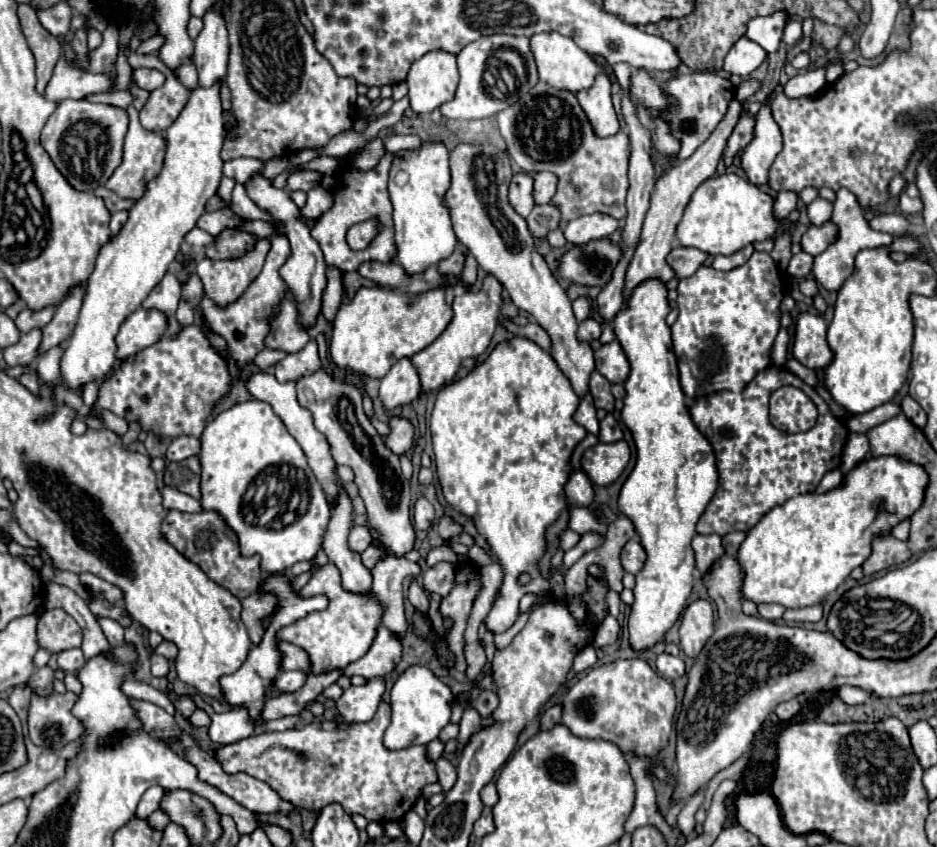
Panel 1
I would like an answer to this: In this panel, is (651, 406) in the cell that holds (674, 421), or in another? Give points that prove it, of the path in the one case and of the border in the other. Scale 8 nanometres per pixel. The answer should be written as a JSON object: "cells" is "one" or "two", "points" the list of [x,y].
{"cells":"one","points":[[663,411]]}

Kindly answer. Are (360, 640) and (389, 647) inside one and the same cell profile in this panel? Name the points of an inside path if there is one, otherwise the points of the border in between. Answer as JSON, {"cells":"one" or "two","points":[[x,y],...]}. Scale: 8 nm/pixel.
{"cells":"two","points":[[341,670],[350,663],[361,659],[368,652],[376,636],[376,629],[380,624]]}

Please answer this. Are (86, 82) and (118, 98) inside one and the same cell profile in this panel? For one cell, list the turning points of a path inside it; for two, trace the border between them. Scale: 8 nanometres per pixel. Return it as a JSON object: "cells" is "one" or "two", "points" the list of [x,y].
{"cells":"two","points":[[85,98],[87,96],[90,96],[91,94],[111,93],[114,91]]}

